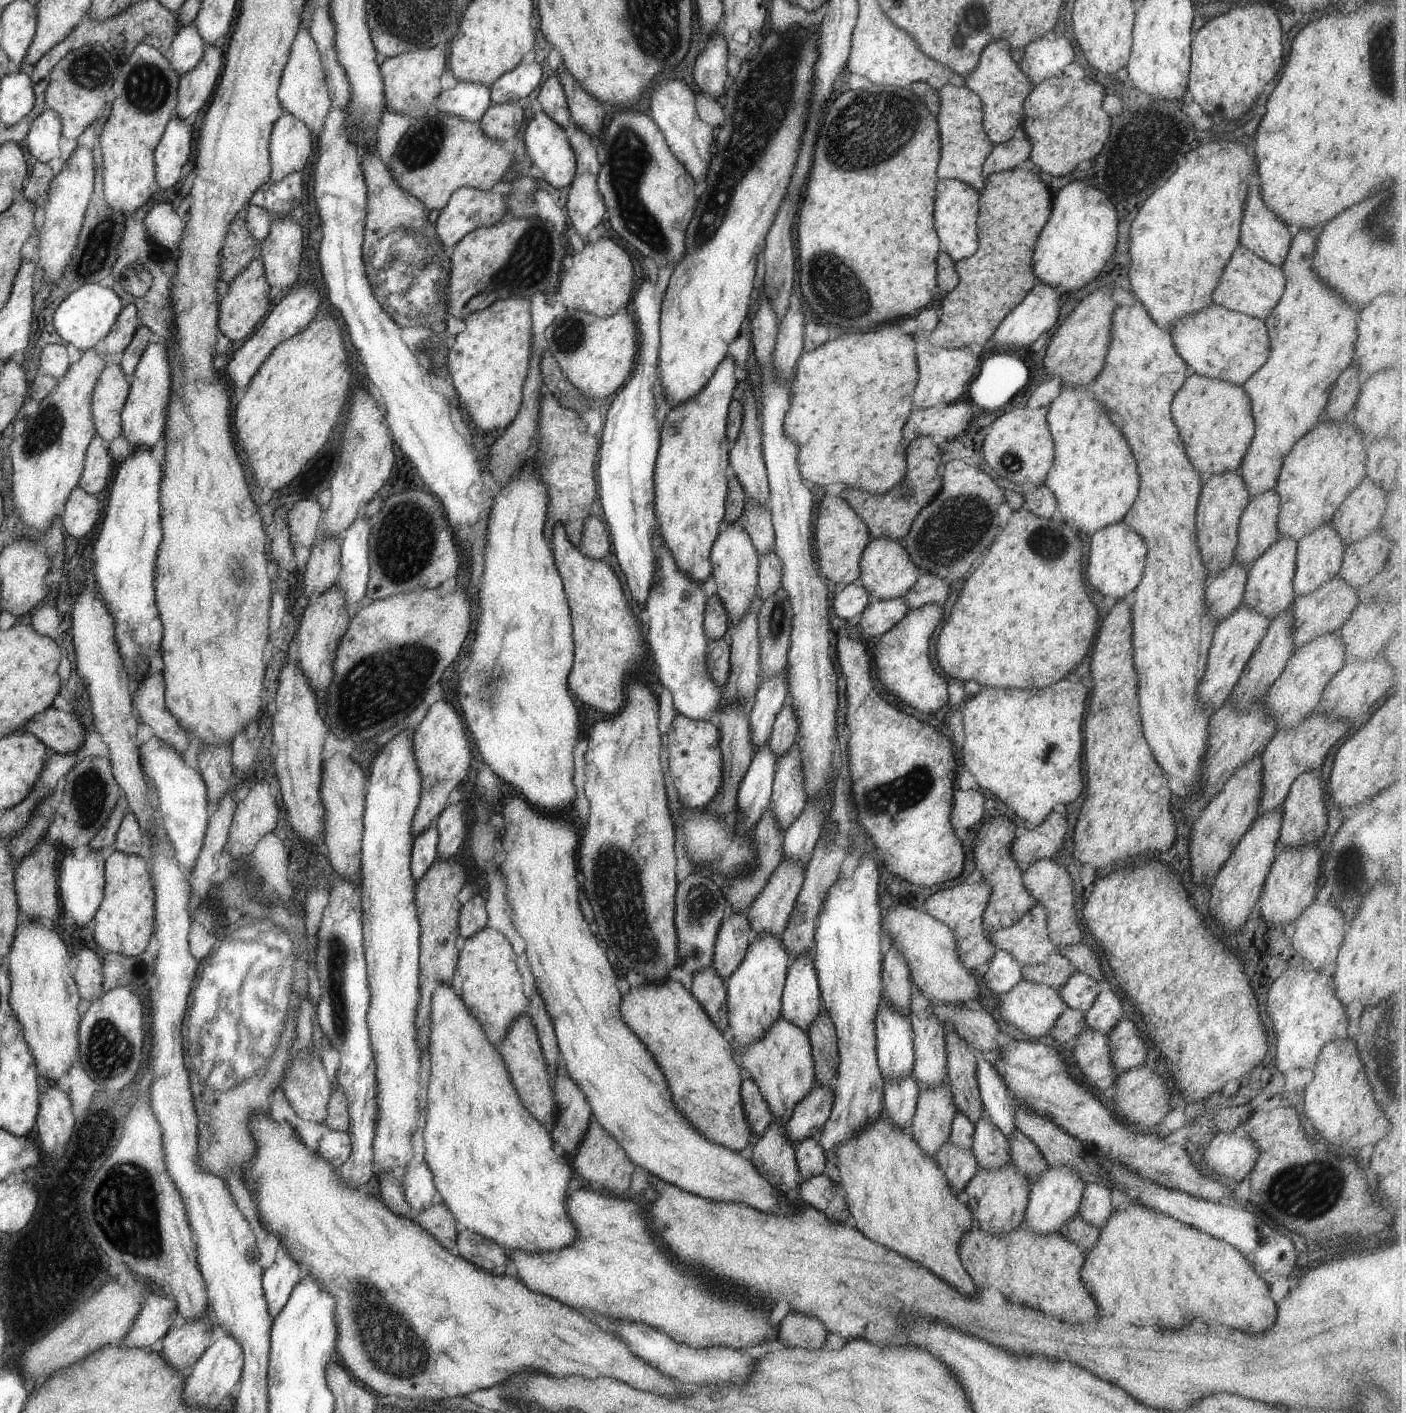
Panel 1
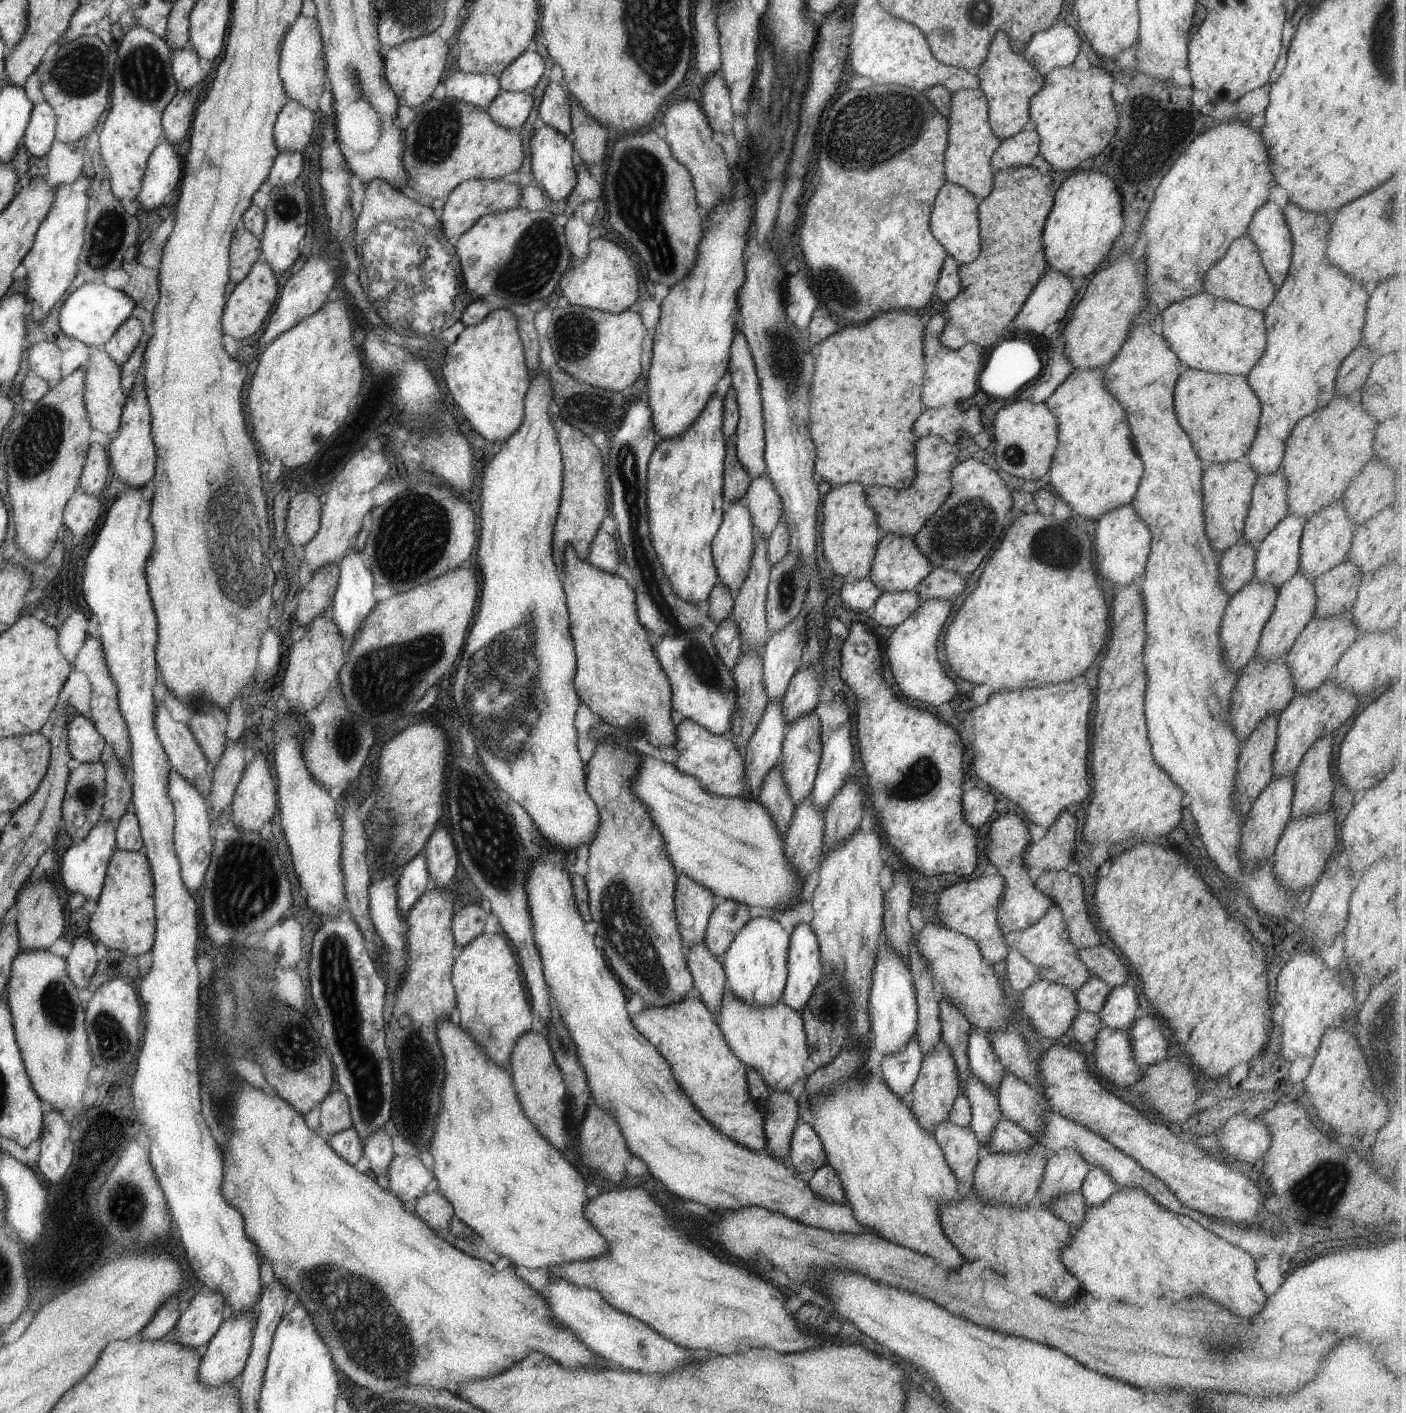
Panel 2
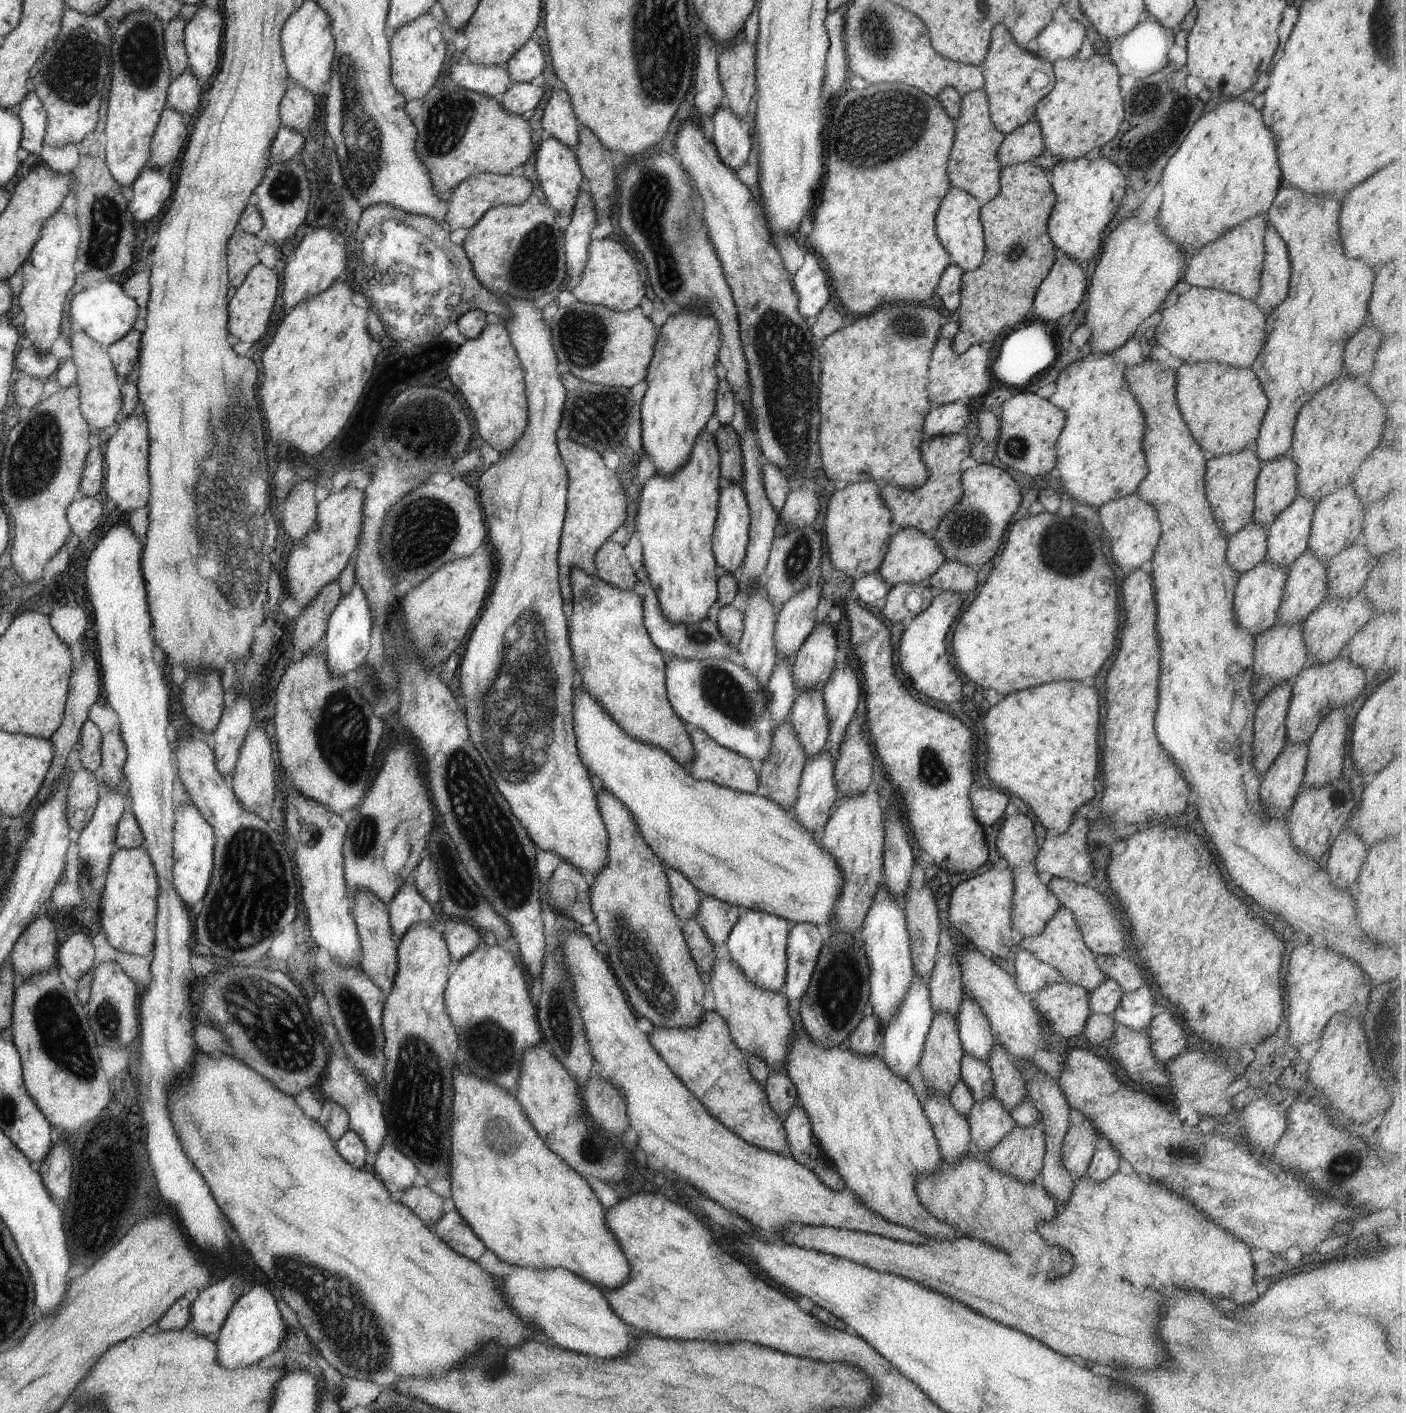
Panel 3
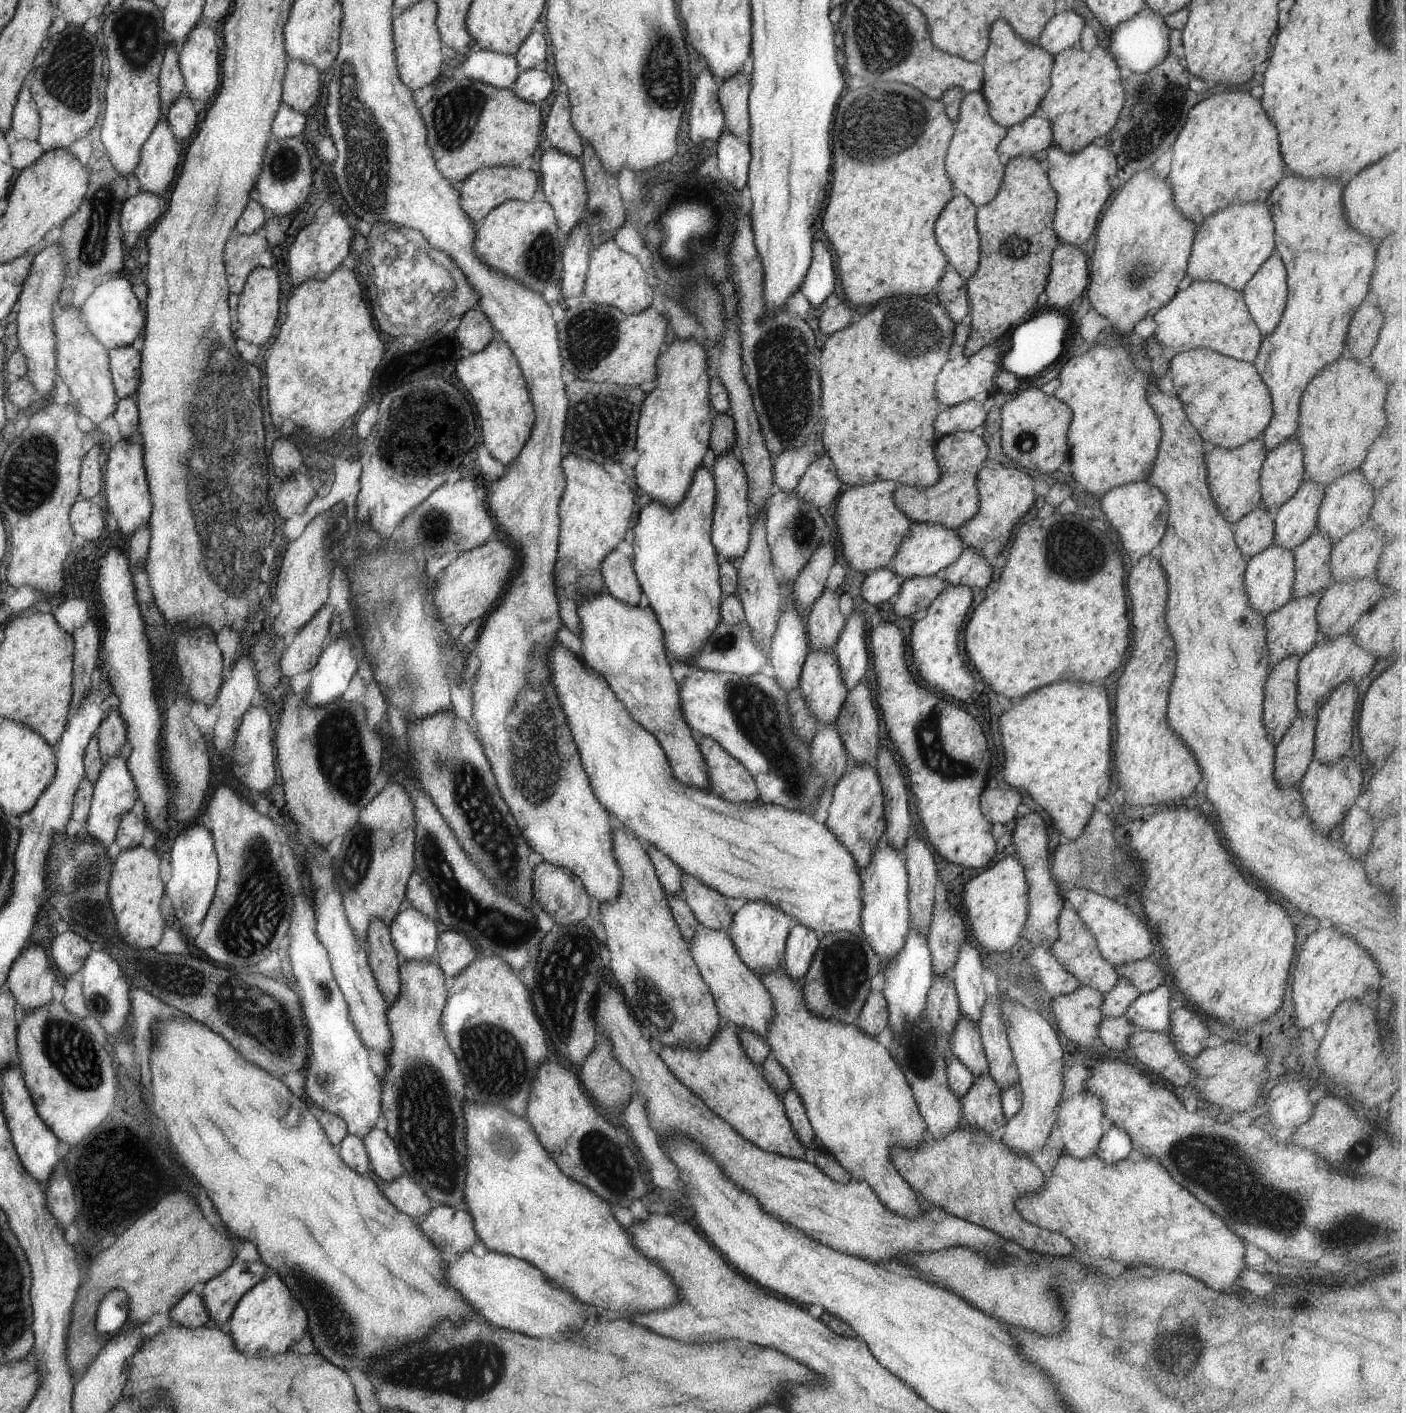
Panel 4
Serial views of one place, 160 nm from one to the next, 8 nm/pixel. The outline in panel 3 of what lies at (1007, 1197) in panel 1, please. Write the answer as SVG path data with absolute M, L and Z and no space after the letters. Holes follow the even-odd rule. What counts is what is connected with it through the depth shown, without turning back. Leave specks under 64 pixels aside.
M1042 1122L1030 1128L1016 1126L983 1158L998 1172L1014 1176L1026 1184L1035 1182L1040 1176L1046 1155L1044 1131Z

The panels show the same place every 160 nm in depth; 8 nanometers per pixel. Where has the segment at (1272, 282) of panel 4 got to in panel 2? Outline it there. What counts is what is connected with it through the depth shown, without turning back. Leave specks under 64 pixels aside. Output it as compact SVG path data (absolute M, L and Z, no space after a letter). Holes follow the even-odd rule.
M1272 200L1266 201L1254 213L1247 235L1259 250L1269 277L1280 288L1289 271L1293 251L1293 236L1283 209Z

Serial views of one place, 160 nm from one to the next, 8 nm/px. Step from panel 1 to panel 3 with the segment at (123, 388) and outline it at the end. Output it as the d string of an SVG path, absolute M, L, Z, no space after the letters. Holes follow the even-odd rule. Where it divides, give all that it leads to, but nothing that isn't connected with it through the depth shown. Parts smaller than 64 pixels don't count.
M74 329L75 334L71 339L71 347L74 351L72 357L78 367L77 384L81 386L82 403L81 410L86 421L96 430L103 430L114 425L118 412L122 410L123 397L120 396L120 382L116 366L113 365L108 349L88 337L83 331Z

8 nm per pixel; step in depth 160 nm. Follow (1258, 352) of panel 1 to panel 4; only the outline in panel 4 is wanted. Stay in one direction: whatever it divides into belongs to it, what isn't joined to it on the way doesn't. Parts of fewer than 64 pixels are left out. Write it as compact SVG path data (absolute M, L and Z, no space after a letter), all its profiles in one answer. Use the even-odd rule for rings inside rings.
M1192 281L1185 290L1179 290L1166 306L1152 314L1157 322L1155 339L1163 348L1181 353L1192 349L1210 349L1253 363L1263 336L1254 322L1241 292L1210 281Z

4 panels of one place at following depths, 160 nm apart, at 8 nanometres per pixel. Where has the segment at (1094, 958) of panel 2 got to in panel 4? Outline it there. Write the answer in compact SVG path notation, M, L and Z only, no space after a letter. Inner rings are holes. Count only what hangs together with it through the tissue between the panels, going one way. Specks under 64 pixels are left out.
M1150 958L1115 966L1115 968L1121 978L1130 980L1130 983L1140 992L1140 995L1156 990L1158 986L1165 984L1165 971Z

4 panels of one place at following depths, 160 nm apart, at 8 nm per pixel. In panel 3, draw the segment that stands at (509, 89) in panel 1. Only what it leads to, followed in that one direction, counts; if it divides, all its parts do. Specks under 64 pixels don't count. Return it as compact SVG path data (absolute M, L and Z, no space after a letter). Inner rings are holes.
M529 40L507 64L510 79L513 83L530 83L538 74L543 74L546 58L542 48Z

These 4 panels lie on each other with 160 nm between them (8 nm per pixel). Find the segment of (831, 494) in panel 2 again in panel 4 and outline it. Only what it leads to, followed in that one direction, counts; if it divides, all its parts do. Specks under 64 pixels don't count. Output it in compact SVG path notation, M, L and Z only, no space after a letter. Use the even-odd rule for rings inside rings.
M879 480L869 485L842 490L838 496L834 520L847 569L869 574L884 567L888 568L902 539L908 535L912 522L896 506L894 492L897 486L897 482L893 480Z

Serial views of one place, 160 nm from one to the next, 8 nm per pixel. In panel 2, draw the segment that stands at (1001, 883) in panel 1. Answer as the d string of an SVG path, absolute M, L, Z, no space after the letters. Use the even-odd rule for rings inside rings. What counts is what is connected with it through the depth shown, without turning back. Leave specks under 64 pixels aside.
M1011 811L1003 814L990 826L989 841L985 846L985 854L989 863L996 866L998 874L1005 882L1005 889L997 910L998 924L1003 933L1021 931L1036 924L1053 905L1053 900L1036 888L1034 877L1027 871L1023 861L1023 852L1030 844L1028 824L1026 820L1022 820Z

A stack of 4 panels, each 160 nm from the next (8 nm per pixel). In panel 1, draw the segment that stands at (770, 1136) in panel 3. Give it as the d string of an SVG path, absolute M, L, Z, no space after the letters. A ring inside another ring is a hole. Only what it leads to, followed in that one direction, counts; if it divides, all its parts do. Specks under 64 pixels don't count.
M671 978L657 985L656 981L646 981L641 986L630 987L628 994L622 995L622 1020L632 1029L640 1042L650 1051L658 1068L667 1080L672 1092L674 1106L686 1120L698 1128L711 1143L740 1152L754 1138L749 1127L741 1097L740 1065L733 1049L722 1033L714 1026L696 997L680 983Z

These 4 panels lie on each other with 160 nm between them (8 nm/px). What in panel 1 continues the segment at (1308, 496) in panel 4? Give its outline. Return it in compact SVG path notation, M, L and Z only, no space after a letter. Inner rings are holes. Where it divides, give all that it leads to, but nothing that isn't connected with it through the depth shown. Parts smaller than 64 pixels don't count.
M1279 537L1247 572L1243 604L1270 620L1288 611L1296 597L1293 591L1296 555L1297 542Z

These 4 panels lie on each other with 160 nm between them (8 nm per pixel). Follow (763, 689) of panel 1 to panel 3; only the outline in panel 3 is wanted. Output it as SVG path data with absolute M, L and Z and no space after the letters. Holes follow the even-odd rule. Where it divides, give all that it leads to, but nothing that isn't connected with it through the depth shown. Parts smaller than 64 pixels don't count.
M819 583L815 586L806 584L804 590L786 600L786 604L782 606L774 630L778 659L793 659L802 642L816 627L816 608L822 596L822 588Z

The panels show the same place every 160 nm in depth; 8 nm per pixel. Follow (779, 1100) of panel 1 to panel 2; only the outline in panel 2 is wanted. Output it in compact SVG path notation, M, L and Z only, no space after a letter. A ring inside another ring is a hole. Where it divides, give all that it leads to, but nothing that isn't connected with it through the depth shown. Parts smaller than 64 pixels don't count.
M725 996L718 1014L716 1021L719 1024L720 1030L724 1033L732 1052L748 1069L754 1069L758 1071L759 1075L762 1075L770 1092L788 1093L794 1082L798 1082L800 1078L806 1076L804 1064L806 1064L806 1060L809 1057L809 1048L800 1011L792 1010L782 1001L769 1007L753 1007L737 997Z

